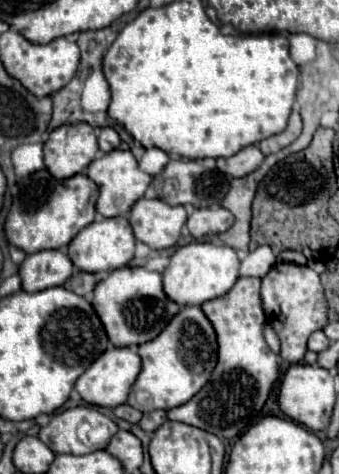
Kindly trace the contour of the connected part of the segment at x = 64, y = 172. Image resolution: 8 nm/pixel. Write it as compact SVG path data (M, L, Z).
M87 123L61 125L49 133L43 147L45 167L55 179L69 179L87 169L97 153L97 137Z

